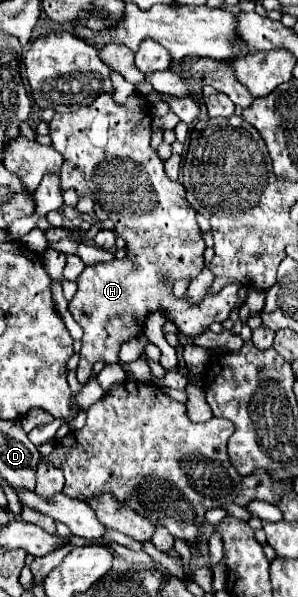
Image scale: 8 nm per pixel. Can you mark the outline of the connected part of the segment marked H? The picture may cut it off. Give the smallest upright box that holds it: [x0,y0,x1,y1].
[50,93,240,385]

